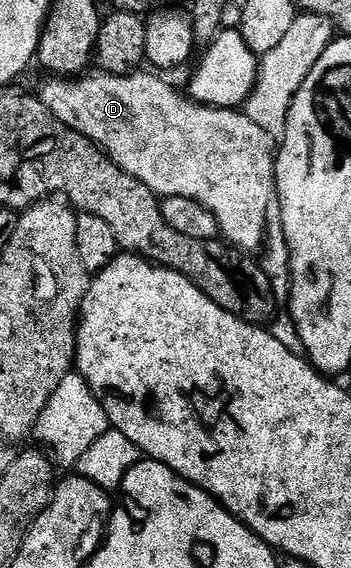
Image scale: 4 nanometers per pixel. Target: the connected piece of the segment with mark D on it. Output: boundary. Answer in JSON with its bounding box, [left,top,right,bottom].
[37,71,276,251]

